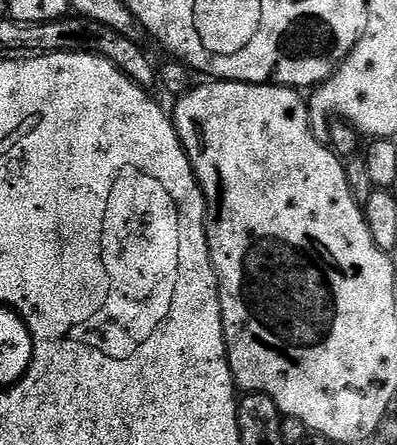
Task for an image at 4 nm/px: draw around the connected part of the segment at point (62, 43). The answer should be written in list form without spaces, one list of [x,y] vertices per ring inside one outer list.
[[[79,16],[72,18],[57,18],[52,22],[37,25],[36,49],[39,53],[49,54],[51,52],[93,52],[95,55],[102,55],[125,74],[134,84],[146,91],[153,91],[158,84],[158,74],[156,68],[150,64],[147,56],[134,44],[131,37],[121,36],[103,24],[84,19]]]

